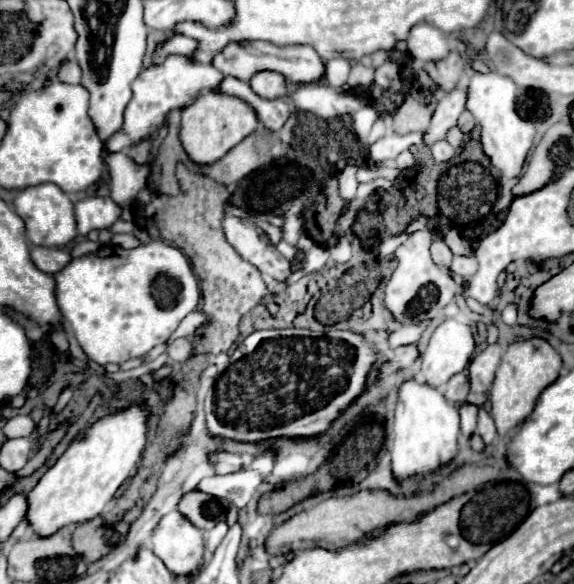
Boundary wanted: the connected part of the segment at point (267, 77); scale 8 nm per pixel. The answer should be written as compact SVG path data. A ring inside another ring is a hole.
M258 71L250 79L250 87L264 99L278 99L286 95L286 77L276 71Z

